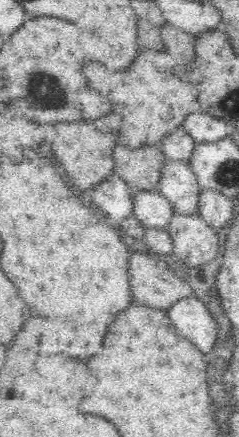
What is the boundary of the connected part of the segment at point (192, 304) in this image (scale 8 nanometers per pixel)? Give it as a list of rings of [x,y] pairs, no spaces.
[[[198,293],[179,298],[166,309],[174,328],[203,353],[210,353],[217,339],[217,322]]]

